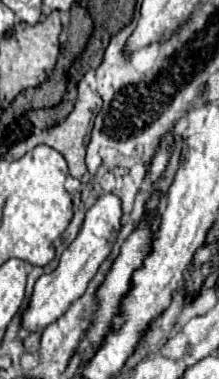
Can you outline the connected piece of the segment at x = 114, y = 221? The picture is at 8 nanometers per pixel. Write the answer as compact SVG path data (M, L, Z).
M104 194L96 200L96 204L86 212L82 230L78 232L76 240L68 246L68 250L64 250L64 254L60 256L60 264L52 274L44 274L36 286L34 286L34 294L30 300L30 306L22 318L22 326L30 332L38 332L44 326L48 326L50 322L54 322L56 318L60 318L66 308L78 300L88 282L94 278L98 266L108 258L108 254L112 252L112 246L116 242L116 236L120 232L120 220L122 220L122 200L116 194Z

